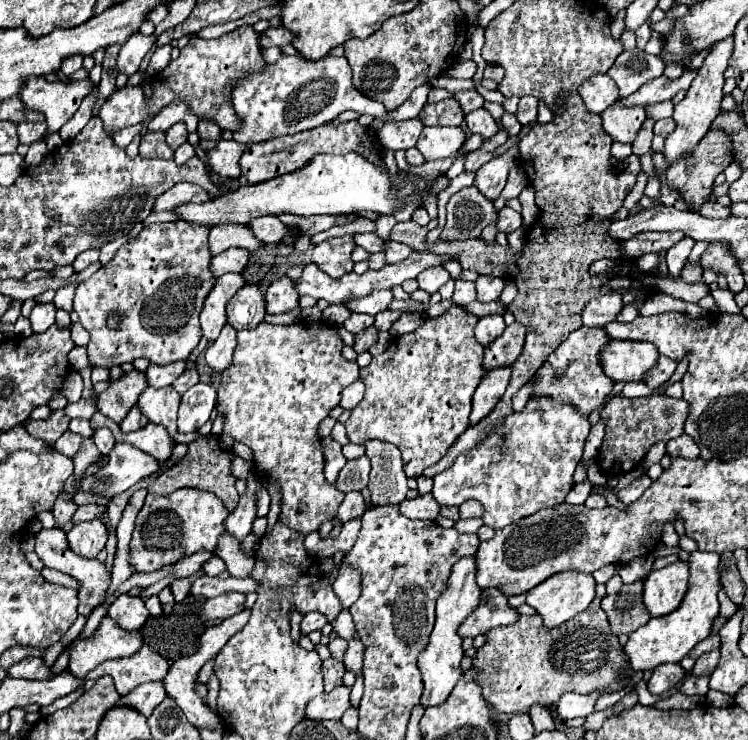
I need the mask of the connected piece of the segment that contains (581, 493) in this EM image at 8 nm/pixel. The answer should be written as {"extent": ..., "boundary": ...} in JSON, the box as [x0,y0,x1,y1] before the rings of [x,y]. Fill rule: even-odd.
{"extent":[566,478,592,504],"boundary":[[[586,478],[584,482],[576,484],[576,486],[570,490],[570,494],[566,496],[566,502],[568,502],[568,504],[584,504],[584,500],[590,496],[590,488],[592,488],[592,482]]]}

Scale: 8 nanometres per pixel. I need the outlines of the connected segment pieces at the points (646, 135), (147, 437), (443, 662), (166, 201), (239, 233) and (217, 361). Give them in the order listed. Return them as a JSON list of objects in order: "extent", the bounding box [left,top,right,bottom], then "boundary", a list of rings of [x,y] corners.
[{"extent":[632,120,654,156],"boundary":[[[646,120],[642,126],[642,132],[638,134],[632,145],[632,153],[638,156],[644,155],[652,147],[654,120]]]},{"extent":[108,422,172,464],"boundary":[[[114,422],[108,428],[112,430],[112,434],[114,434],[116,440],[122,440],[122,442],[132,444],[134,448],[138,448],[138,450],[154,456],[160,464],[164,460],[168,460],[168,456],[172,452],[172,438],[166,432],[166,428],[162,428],[162,426],[146,424],[146,428],[142,428],[138,432],[130,432],[130,434],[124,434],[120,430],[120,426],[114,424]]]},{"extent":[418,558,480,706],"boundary":[[[474,558],[458,560],[458,564],[454,564],[452,568],[448,590],[436,602],[436,626],[430,634],[430,644],[426,646],[426,652],[422,652],[422,656],[418,658],[418,668],[422,672],[422,682],[424,682],[424,694],[420,700],[422,706],[438,706],[444,700],[448,700],[450,692],[454,690],[454,686],[462,676],[460,660],[464,656],[464,650],[462,650],[462,638],[458,634],[458,626],[466,620],[470,612],[474,612],[480,600],[480,588],[474,576],[476,576]]]},{"extent":[154,184,210,212],"boundary":[[[176,184],[164,194],[160,194],[154,202],[154,212],[164,212],[164,210],[174,210],[176,206],[190,204],[190,202],[206,202],[210,196],[198,188],[196,184]]]},{"extent":[210,224,260,256],"boundary":[[[218,224],[210,228],[210,254],[216,256],[232,246],[240,246],[246,250],[258,250],[260,248],[260,240],[254,238],[254,234],[250,232],[250,228],[242,226],[242,224]]]},{"extent":[206,324,236,372],"boundary":[[[226,324],[216,342],[206,350],[208,366],[216,372],[224,372],[230,366],[234,348],[236,348],[236,330],[230,324]]]}]

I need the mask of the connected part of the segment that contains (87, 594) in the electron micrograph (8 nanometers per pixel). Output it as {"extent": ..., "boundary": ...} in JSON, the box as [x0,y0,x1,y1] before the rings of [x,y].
{"extent":[36,528,110,614],"boundary":[[[60,528],[40,530],[36,534],[36,554],[40,556],[40,560],[44,562],[44,566],[60,570],[64,574],[70,574],[70,576],[74,576],[82,584],[82,588],[78,590],[78,598],[80,598],[78,612],[80,614],[90,614],[98,604],[104,602],[104,594],[108,590],[108,584],[110,584],[110,574],[106,572],[106,568],[104,568],[102,562],[98,562],[98,560],[86,560],[86,558],[74,554],[70,550],[70,546],[68,546],[64,530],[60,530]]]}

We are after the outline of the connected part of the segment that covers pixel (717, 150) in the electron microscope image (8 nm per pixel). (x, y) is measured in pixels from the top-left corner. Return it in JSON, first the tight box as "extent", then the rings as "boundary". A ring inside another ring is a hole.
{"extent":[666,128,732,212],"boundary":[[[710,128],[708,136],[702,138],[702,144],[698,144],[698,148],[694,148],[694,152],[686,156],[686,160],[680,160],[678,164],[674,164],[674,168],[668,168],[666,184],[682,196],[682,202],[686,202],[690,210],[698,212],[714,194],[714,178],[720,172],[724,172],[724,168],[730,162],[732,162],[732,148],[728,144],[728,136],[722,134],[722,130]]]}

